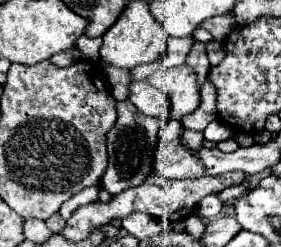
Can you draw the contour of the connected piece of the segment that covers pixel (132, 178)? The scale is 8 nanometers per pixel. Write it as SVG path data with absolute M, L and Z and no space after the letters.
M128 99L116 101L116 111L118 111L118 119L114 127L106 133L110 161L108 161L106 173L102 175L102 189L108 191L110 195L116 195L118 191L144 183L146 177L154 171L154 151L160 139L160 129L162 129L160 119L148 117L136 111L136 107Z

